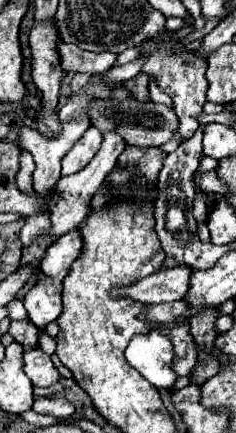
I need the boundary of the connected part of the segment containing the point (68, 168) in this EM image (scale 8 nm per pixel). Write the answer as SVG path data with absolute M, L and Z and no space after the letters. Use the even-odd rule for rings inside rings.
M90 127L82 135L82 139L76 141L72 151L68 151L68 155L64 155L62 175L72 175L72 173L84 169L90 163L90 159L96 155L96 151L100 149L100 143L102 143L102 133L96 131L96 127Z

